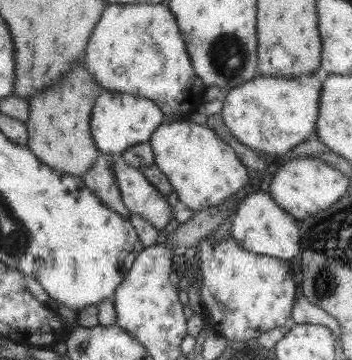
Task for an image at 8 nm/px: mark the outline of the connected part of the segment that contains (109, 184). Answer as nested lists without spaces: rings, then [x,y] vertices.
[[[101,153],[96,160],[96,164],[93,164],[81,179],[83,179],[83,184],[95,193],[95,196],[105,206],[116,211],[125,220],[129,220],[131,213],[123,204],[117,179],[113,174],[113,159],[116,157],[117,155]]]

